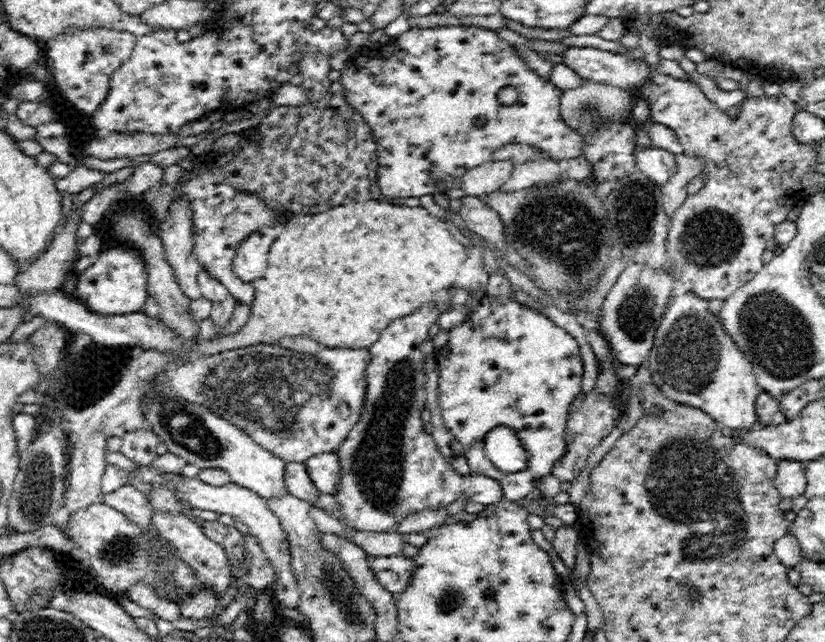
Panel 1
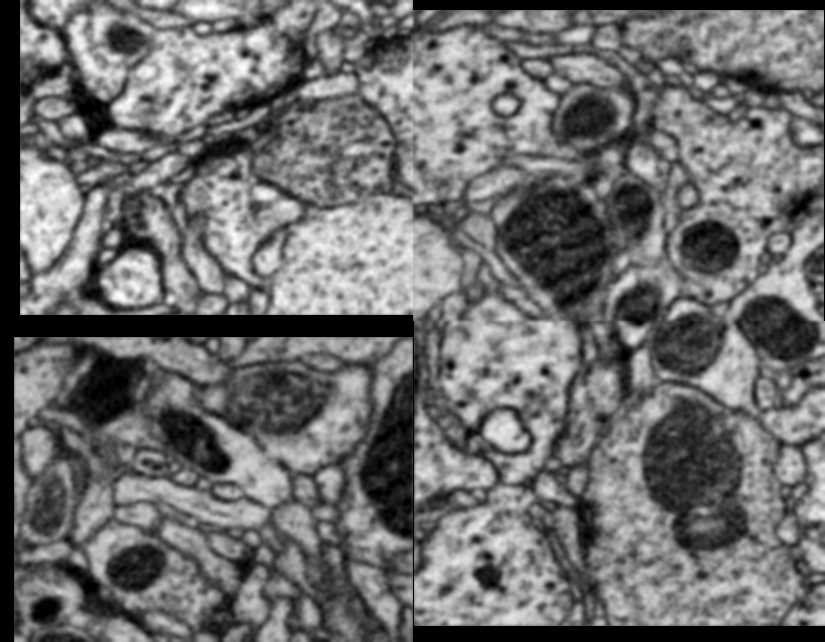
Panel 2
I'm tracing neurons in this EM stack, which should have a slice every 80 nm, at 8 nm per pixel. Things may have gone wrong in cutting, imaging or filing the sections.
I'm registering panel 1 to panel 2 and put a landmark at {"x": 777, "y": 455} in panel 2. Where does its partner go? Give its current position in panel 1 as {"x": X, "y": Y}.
{"x": 776, "y": 471}

